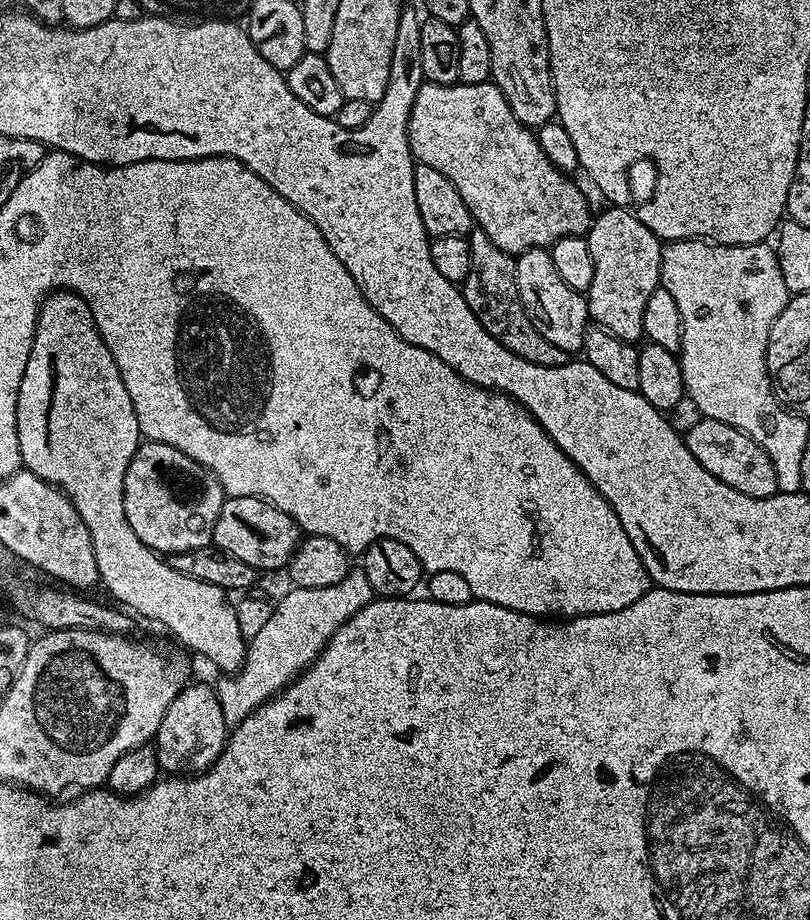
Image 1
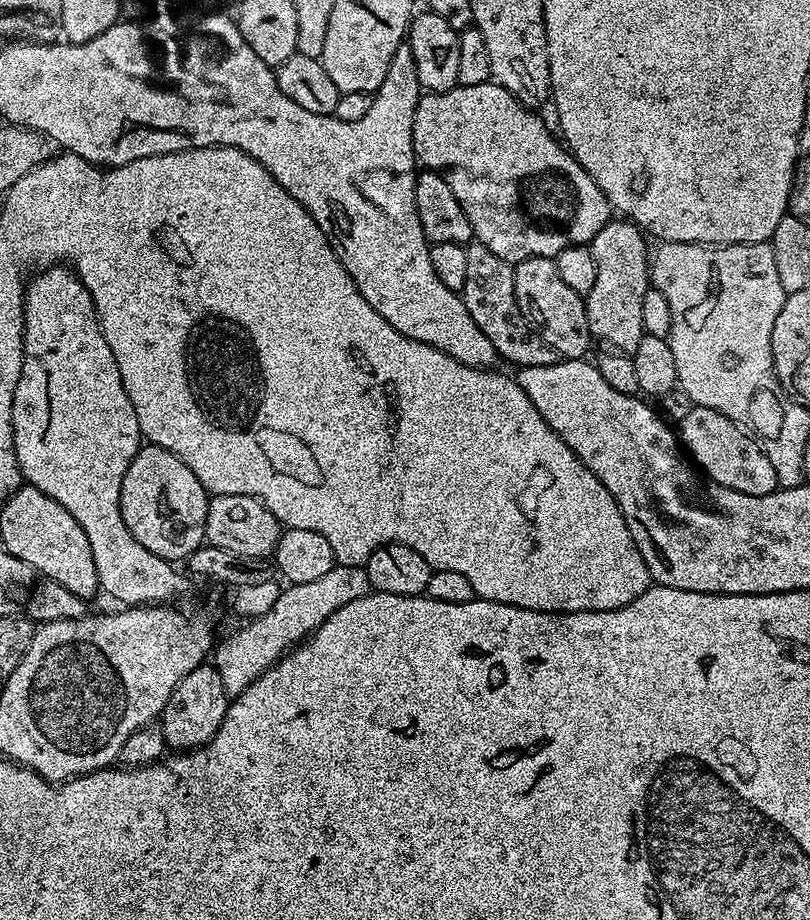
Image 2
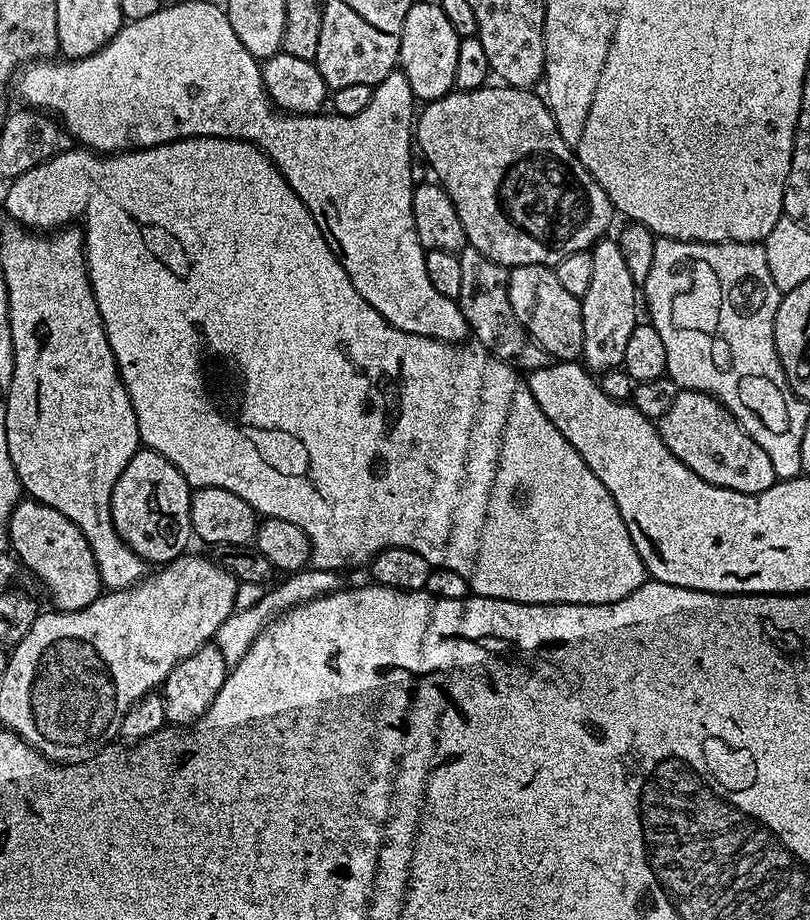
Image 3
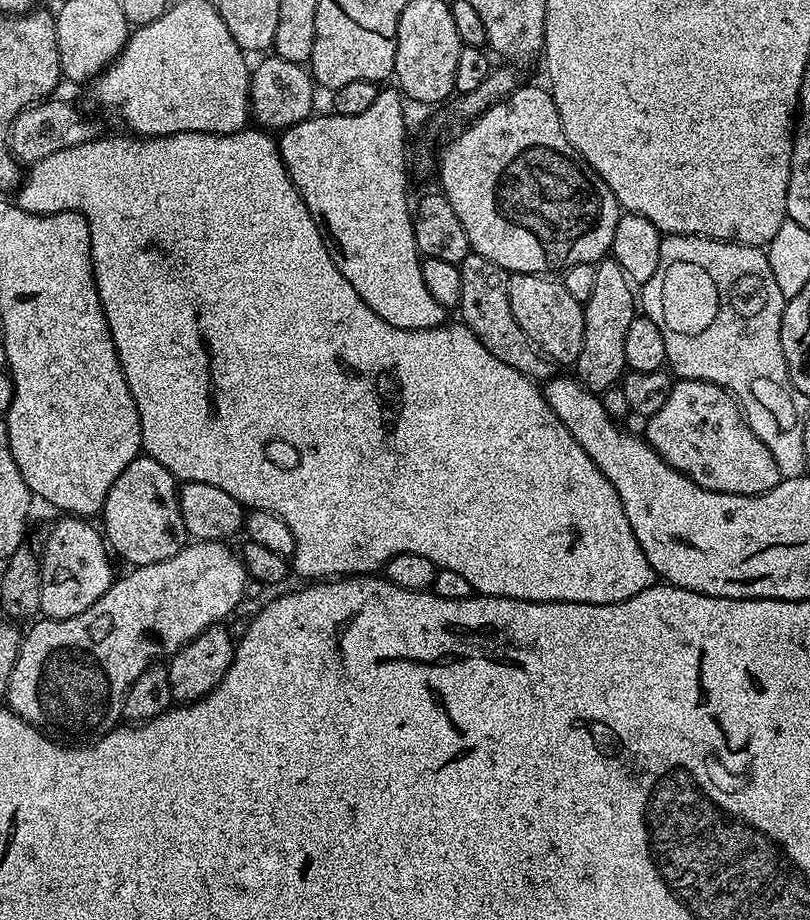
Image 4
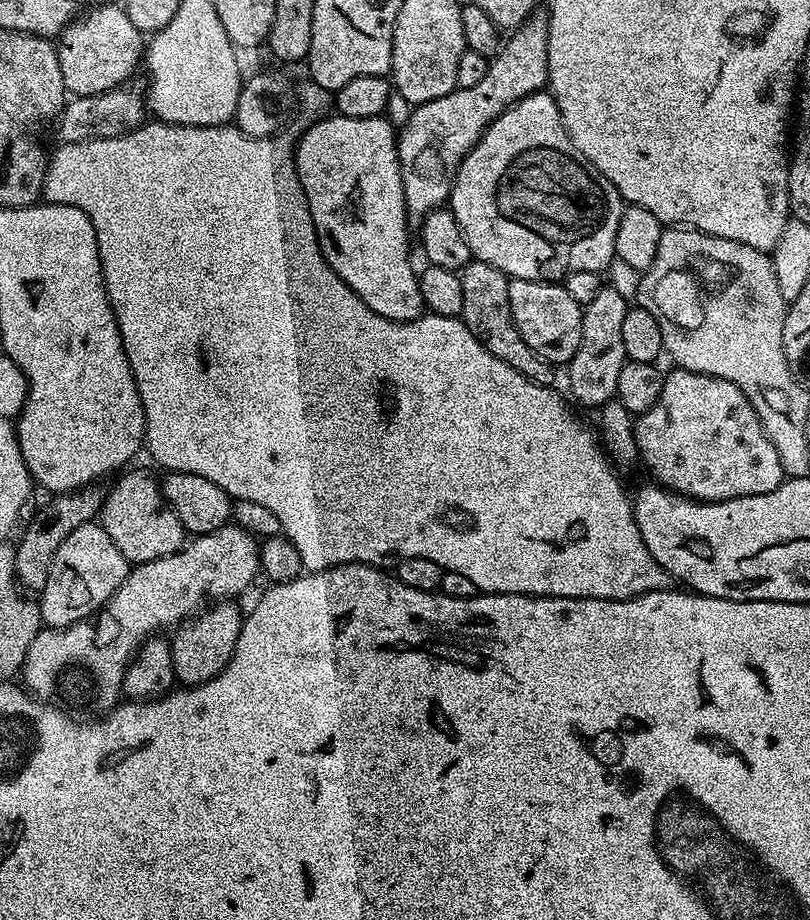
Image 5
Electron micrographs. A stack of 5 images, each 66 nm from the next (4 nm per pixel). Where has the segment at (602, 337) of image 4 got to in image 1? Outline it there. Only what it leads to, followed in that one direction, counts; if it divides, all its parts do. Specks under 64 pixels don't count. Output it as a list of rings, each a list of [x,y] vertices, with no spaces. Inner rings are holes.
[[[615,206],[605,207],[605,212],[595,217],[592,227],[588,229],[588,245],[594,257],[594,282],[590,282],[590,290],[586,293],[588,315],[599,327],[620,340],[636,342],[644,336],[642,314],[646,314],[646,301],[650,294],[660,287],[660,254],[662,242],[642,222],[638,222],[635,211]]]

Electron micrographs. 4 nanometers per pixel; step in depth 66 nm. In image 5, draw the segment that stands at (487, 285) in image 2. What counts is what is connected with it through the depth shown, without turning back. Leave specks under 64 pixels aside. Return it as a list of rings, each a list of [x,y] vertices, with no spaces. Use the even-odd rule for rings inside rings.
[[[475,258],[470,261],[460,272],[462,310],[459,319],[463,320],[470,334],[474,334],[474,338],[482,342],[482,346],[486,346],[490,354],[494,354],[494,358],[502,358],[506,366],[518,370],[518,374],[533,380],[535,384],[555,385],[557,365],[550,363],[549,360],[543,360],[537,352],[530,350],[522,334],[518,334],[518,326],[514,326],[514,318],[510,314],[509,279],[506,273],[498,270],[498,266],[490,266],[490,262],[482,262]]]

